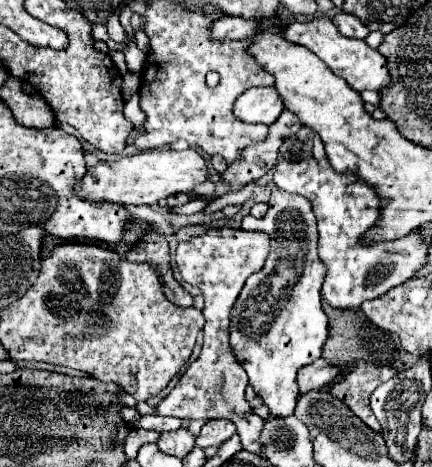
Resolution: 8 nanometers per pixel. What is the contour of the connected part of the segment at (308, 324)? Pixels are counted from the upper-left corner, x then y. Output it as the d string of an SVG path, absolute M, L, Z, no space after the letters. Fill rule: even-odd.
M284 194L278 202L270 198L266 216L244 216L242 228L266 232L272 238L272 246L264 268L246 280L232 308L230 344L238 362L248 372L250 386L262 396L270 414L286 418L296 408L296 374L302 366L322 356L330 330L320 294L324 266L318 260L316 216L308 200L296 194Z

